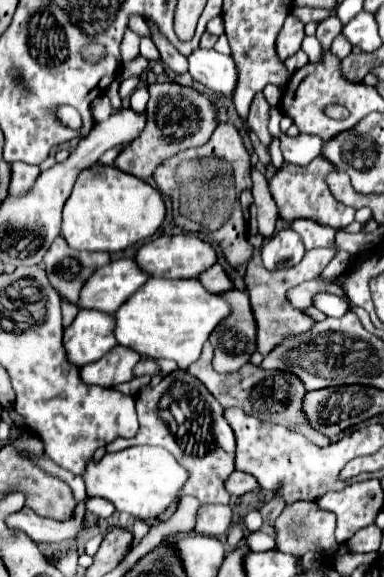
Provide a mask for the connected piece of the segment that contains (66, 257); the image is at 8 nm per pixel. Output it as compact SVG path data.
M56 238L50 250L44 256L44 270L50 284L72 304L76 304L76 294L88 276L110 262L110 256L104 252L78 252L72 250L64 238Z

